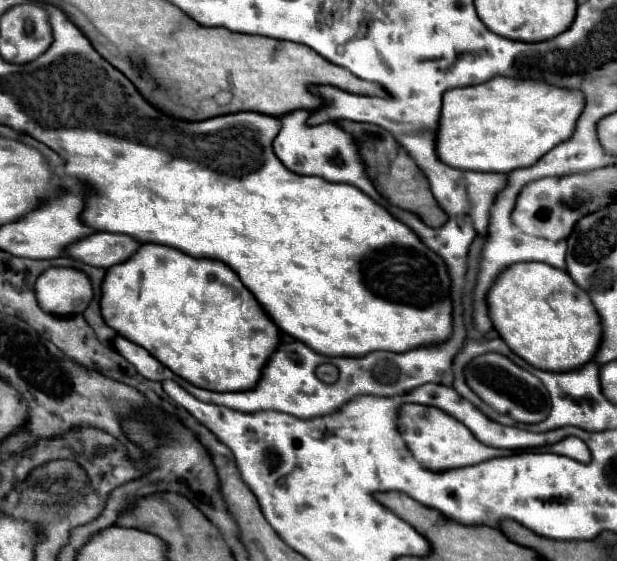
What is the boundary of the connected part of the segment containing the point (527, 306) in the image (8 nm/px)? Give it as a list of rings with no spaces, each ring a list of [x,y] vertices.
[[[545,262],[515,264],[499,274],[487,296],[495,330],[509,348],[531,366],[553,372],[571,372],[589,364],[601,344],[599,314],[585,290],[559,268]]]

